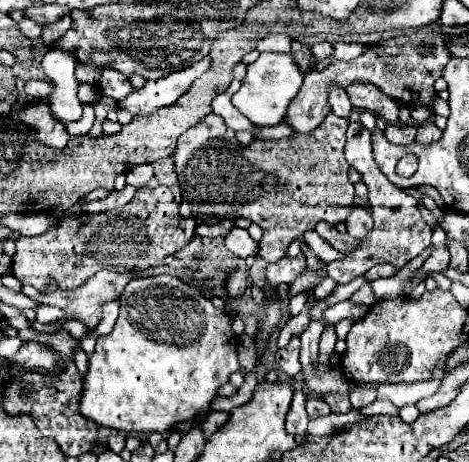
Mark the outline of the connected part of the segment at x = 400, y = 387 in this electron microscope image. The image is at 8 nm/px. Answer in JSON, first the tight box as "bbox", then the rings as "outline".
{"bbox":[366,378,442,406],"outline":[[[442,378],[438,380],[428,380],[428,382],[412,382],[412,384],[366,384],[374,386],[378,390],[378,396],[390,398],[392,404],[406,406],[406,404],[416,404],[418,400],[432,396],[440,390]]]}

